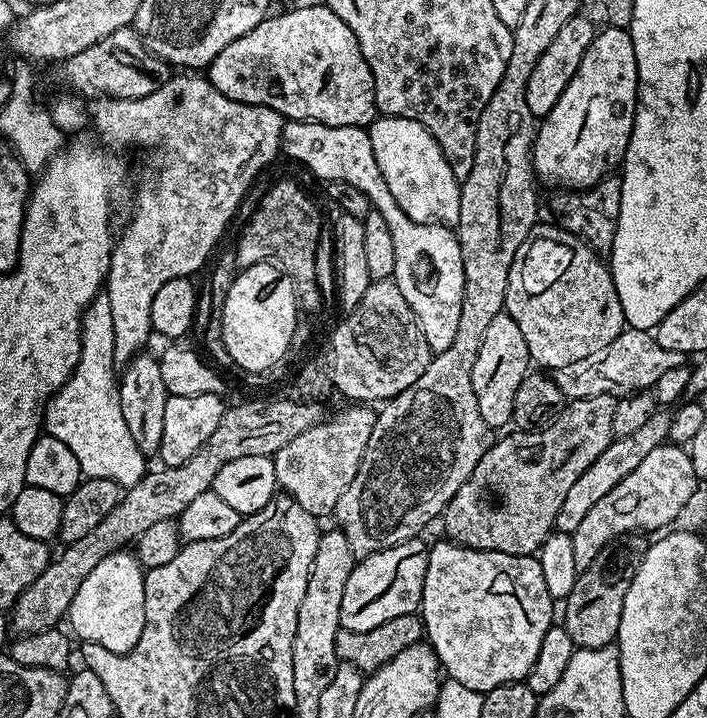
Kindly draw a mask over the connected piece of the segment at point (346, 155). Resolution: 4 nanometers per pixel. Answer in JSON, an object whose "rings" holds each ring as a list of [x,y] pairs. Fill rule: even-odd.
{"rings":[[[288,120],[284,125],[280,146],[285,157],[288,155],[290,159],[305,164],[314,175],[321,176],[321,181],[350,182],[350,186],[362,190],[362,194],[366,194],[375,212],[382,214],[382,218],[386,218],[386,227],[394,238],[394,279],[398,290],[402,290],[402,298],[406,298],[413,314],[416,315],[416,321],[420,323],[422,334],[426,334],[426,342],[433,354],[446,350],[446,346],[454,342],[464,297],[464,263],[460,240],[456,237],[455,231],[446,224],[414,222],[402,210],[402,206],[394,202],[394,194],[390,194],[390,186],[386,186],[386,178],[382,178],[382,170],[378,170],[378,162],[372,153],[370,138],[363,128],[354,126],[331,128],[325,124],[317,124],[314,120]]]}

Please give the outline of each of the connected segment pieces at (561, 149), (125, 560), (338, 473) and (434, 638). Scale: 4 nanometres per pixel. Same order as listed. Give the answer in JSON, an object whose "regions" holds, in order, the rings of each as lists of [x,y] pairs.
{"regions":[[[[605,27],[603,30],[597,31],[596,37],[590,42],[590,46],[586,50],[586,54],[582,58],[582,62],[578,66],[578,70],[574,74],[574,78],[570,78],[570,82],[566,86],[566,90],[562,90],[562,98],[558,98],[558,102],[554,102],[554,110],[550,110],[550,114],[543,117],[539,121],[536,138],[532,142],[532,171],[539,183],[557,184],[560,190],[583,190],[585,188],[593,188],[598,181],[603,180],[613,170],[621,167],[624,155],[628,149],[630,142],[630,134],[634,126],[634,114],[636,113],[636,87],[638,86],[638,66],[634,58],[634,42],[632,41],[632,33],[628,28]]],[[[117,550],[102,558],[102,562],[86,574],[86,582],[78,586],[78,594],[74,594],[74,602],[66,617],[67,623],[72,623],[71,631],[104,648],[105,653],[131,652],[146,626],[144,573],[145,569],[131,551]]],[[[344,406],[341,412],[329,415],[327,418],[319,420],[314,426],[302,430],[298,438],[286,442],[282,450],[275,454],[276,462],[276,483],[287,495],[293,496],[302,506],[302,510],[309,512],[311,516],[323,518],[324,515],[335,513],[338,498],[346,494],[346,486],[354,482],[354,474],[358,474],[358,466],[366,454],[366,446],[370,442],[370,434],[374,434],[374,422],[376,412],[368,409],[368,406]]],[[[443,542],[432,544],[428,550],[426,582],[418,609],[426,629],[426,640],[440,662],[447,679],[462,682],[470,690],[486,693],[503,684],[523,681],[538,658],[546,630],[554,627],[554,601],[546,590],[546,578],[535,555],[511,556],[501,552],[480,552],[463,548],[461,544]]]]}

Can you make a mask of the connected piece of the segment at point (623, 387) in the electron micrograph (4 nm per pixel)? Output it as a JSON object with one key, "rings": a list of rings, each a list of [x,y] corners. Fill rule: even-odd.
{"rings":[[[625,327],[618,338],[614,338],[610,346],[602,346],[598,354],[590,354],[590,358],[582,358],[582,362],[555,369],[554,379],[565,397],[572,400],[598,394],[610,394],[619,398],[630,392],[651,389],[661,374],[666,374],[666,370],[674,370],[674,366],[685,363],[685,360],[685,353],[662,350],[651,331],[643,332],[637,328]]]}

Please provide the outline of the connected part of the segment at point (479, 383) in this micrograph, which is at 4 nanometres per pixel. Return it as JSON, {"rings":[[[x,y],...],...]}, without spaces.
{"rings":[[[508,312],[494,314],[494,319],[490,321],[490,326],[486,334],[482,337],[482,346],[478,350],[478,358],[474,358],[474,370],[472,371],[472,381],[474,382],[474,398],[478,398],[478,410],[482,414],[482,422],[486,422],[489,428],[499,430],[503,424],[512,424],[512,411],[514,410],[514,398],[522,386],[522,382],[528,377],[530,371],[530,361],[528,358],[528,347],[526,338],[522,338],[522,330],[518,330],[518,322],[510,318]]]}

